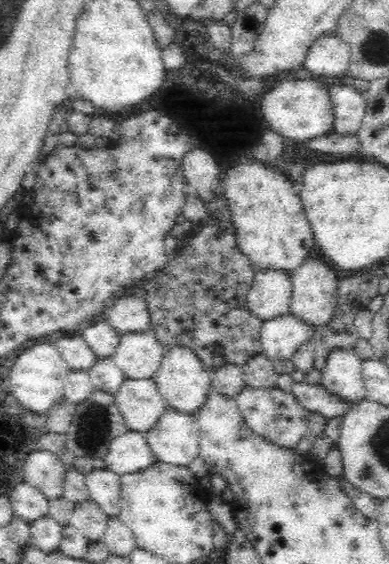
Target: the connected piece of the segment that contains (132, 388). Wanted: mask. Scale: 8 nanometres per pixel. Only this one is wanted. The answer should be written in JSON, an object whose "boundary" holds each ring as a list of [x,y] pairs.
{"boundary":[[[126,379],[113,396],[124,424],[132,432],[145,434],[168,409],[156,382],[150,379]]]}

